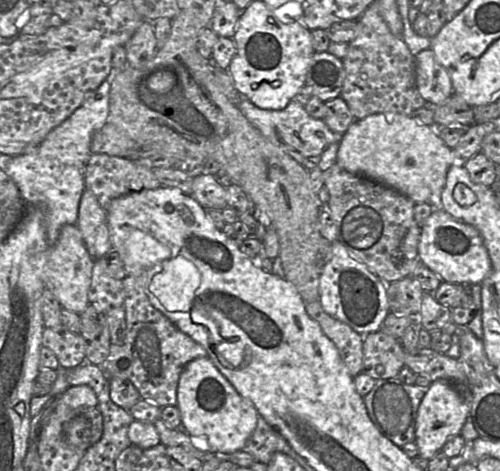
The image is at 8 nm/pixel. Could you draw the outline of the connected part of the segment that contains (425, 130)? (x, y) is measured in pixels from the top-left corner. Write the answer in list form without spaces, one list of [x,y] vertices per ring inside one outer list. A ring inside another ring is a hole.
[[[375,113],[370,116],[366,116],[365,118],[362,119],[356,119],[349,126],[348,130],[342,137],[340,147],[337,152],[336,163],[349,173],[368,178],[381,185],[392,188],[417,204],[428,203],[428,200],[432,194],[441,195],[442,189],[446,182],[447,172],[453,164],[456,164],[456,155],[454,150],[449,148],[440,138],[436,127],[430,127],[424,125],[423,123],[419,123],[416,120],[414,120],[411,116],[407,116],[402,113]]]

